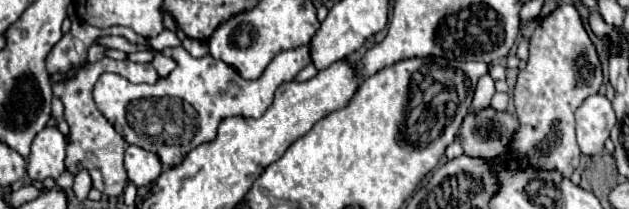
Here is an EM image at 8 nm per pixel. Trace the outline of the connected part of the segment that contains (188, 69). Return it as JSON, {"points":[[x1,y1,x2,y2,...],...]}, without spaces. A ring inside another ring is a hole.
{"points":[[307,45,281,51,259,79,247,81,241,79,241,75,233,67,223,61,215,61,211,55,195,59,183,47,163,49,163,55,171,57,177,63,177,67,167,77,159,77,157,83,151,85,135,85,125,77,119,77,117,73,103,73,95,83,93,97,99,111,115,127,115,131,123,135,127,143,153,151,167,167,179,165,191,149,203,143,211,143,217,135,221,119,235,115,255,119,261,117,273,103,275,89,285,81,293,81,295,75,311,63],[185,101,189,105,185,105]]}

